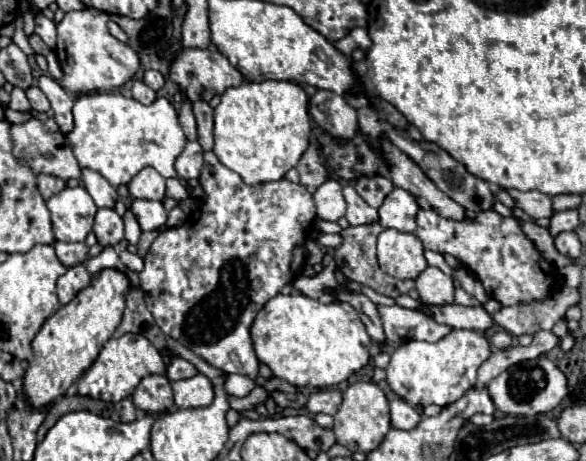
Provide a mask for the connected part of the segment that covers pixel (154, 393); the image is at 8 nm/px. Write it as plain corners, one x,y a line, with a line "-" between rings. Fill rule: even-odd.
149,375
145,377
133,393
133,403
137,409
145,413
163,413
173,409
173,391
171,383
165,375

